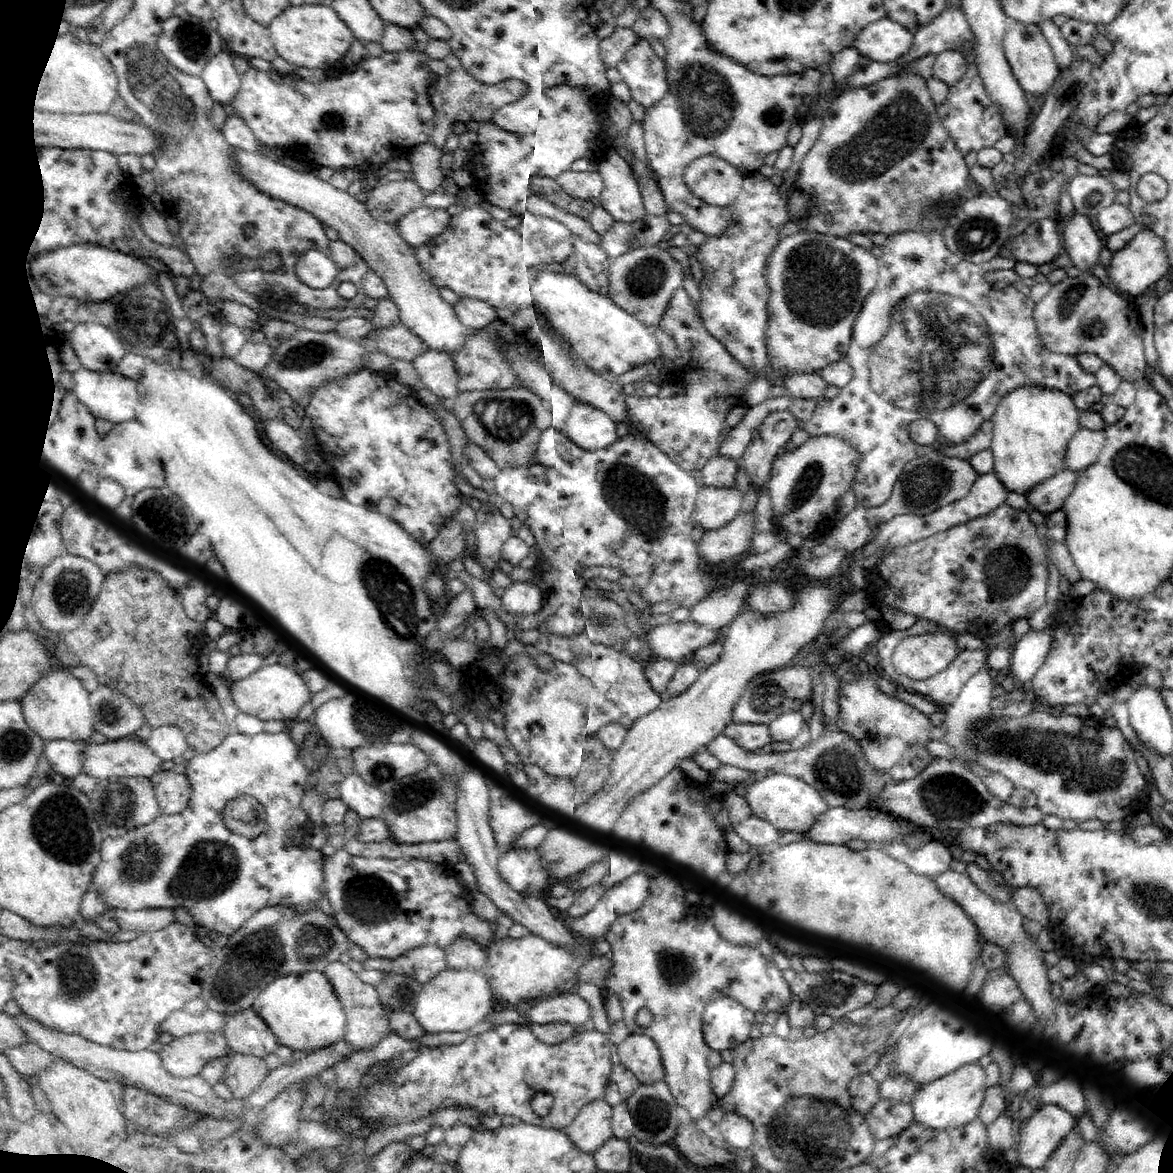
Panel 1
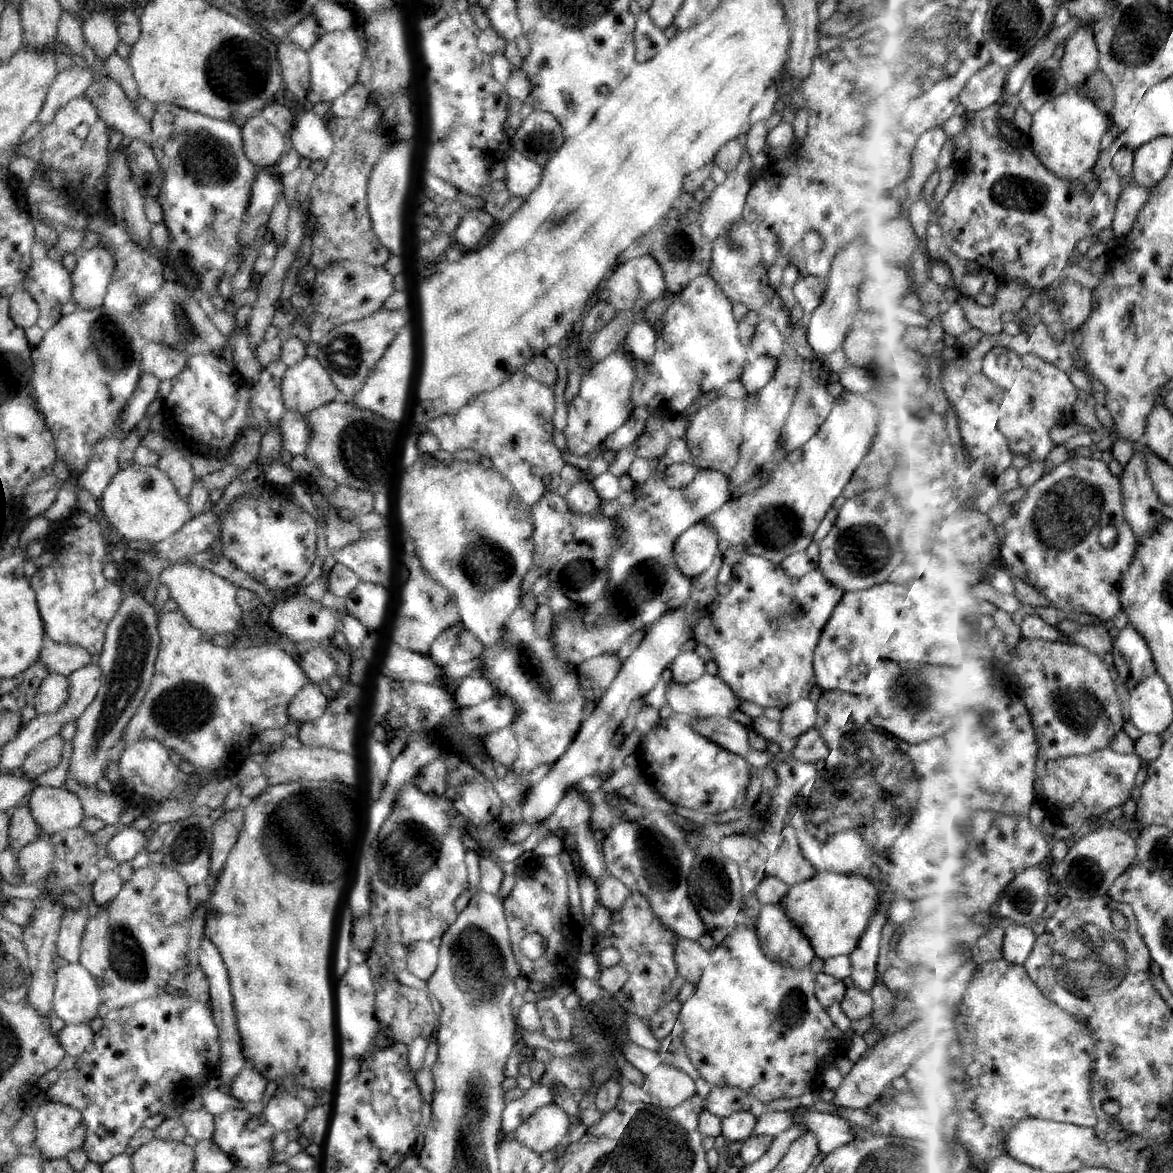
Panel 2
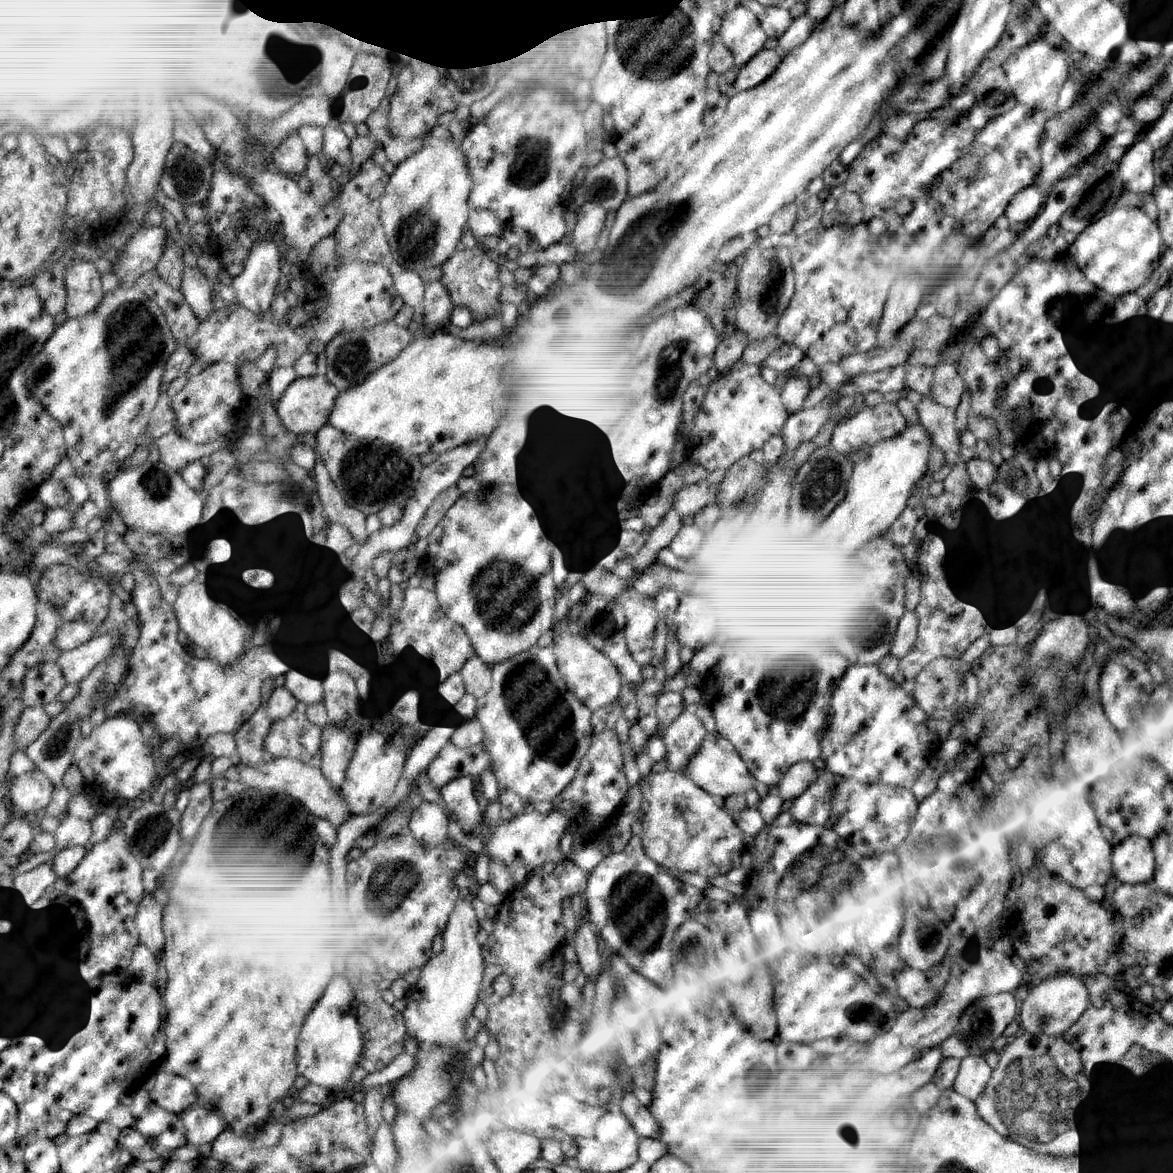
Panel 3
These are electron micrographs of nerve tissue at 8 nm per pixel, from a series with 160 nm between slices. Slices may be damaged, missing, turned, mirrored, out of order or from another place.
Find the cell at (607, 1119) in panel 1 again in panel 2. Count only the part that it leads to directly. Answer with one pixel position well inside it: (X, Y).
(61, 659)

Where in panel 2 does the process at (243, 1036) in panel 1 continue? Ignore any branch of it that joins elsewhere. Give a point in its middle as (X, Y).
(92, 275)

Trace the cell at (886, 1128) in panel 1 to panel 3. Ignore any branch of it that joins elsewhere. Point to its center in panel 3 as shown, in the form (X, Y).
(28, 888)

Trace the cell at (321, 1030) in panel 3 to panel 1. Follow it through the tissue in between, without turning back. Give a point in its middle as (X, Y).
(1003, 922)

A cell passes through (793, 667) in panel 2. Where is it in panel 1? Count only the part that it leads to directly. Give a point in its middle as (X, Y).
(688, 427)

